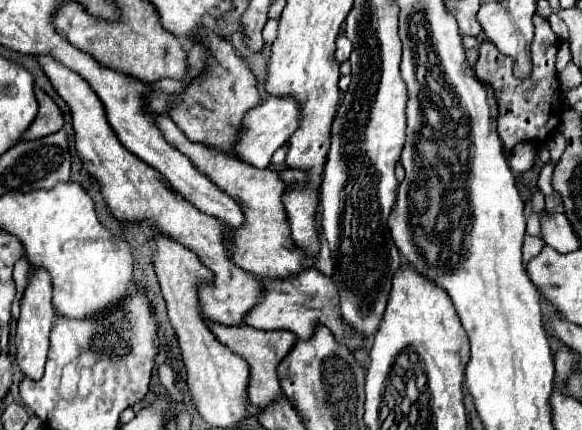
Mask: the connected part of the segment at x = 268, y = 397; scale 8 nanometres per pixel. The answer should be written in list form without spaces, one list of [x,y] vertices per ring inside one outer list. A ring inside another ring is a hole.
[[[209,324],[213,334],[227,346],[231,348],[235,354],[243,356],[251,368],[251,380],[249,380],[249,404],[255,408],[267,408],[269,404],[275,404],[281,396],[281,384],[277,378],[277,366],[281,364],[281,360],[295,348],[297,344],[297,336],[293,332],[287,330],[275,330],[275,332],[263,332],[263,330],[255,330],[251,326],[245,328],[217,328],[217,324]]]

